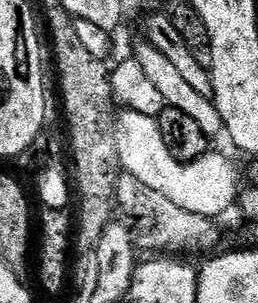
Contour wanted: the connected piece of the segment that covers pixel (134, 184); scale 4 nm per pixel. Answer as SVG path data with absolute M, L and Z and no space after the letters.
M129 174L121 175L116 186L116 204L132 219L131 233L135 247L141 253L176 254L172 252L208 252L220 240L220 232L216 229L217 221L202 214L192 214L179 209L169 198L156 190L144 186L138 178Z

